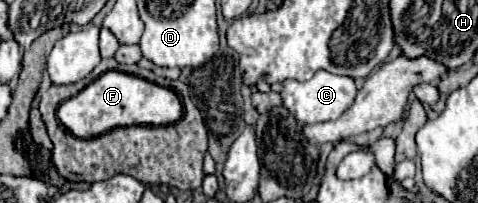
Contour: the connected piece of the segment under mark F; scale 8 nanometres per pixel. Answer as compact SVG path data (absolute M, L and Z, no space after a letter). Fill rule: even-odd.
M106 71L76 97L64 101L56 111L58 121L78 139L92 139L116 127L170 125L182 117L182 103L172 89L154 85L142 77L122 71Z

